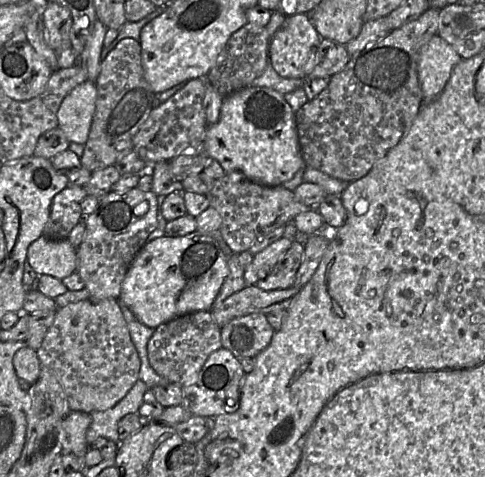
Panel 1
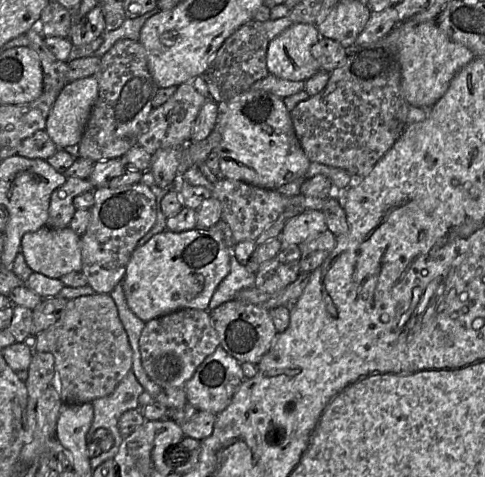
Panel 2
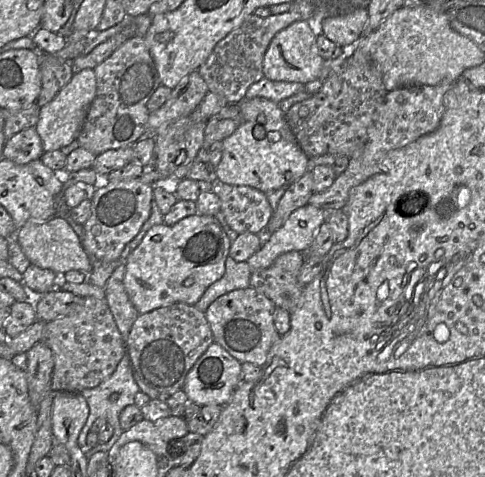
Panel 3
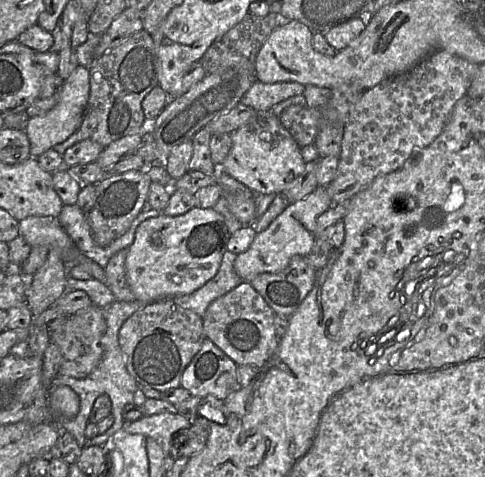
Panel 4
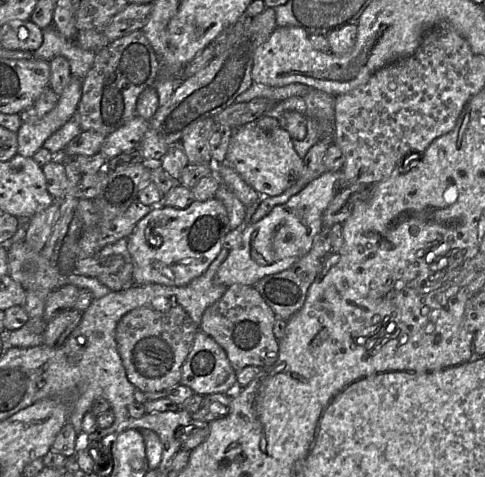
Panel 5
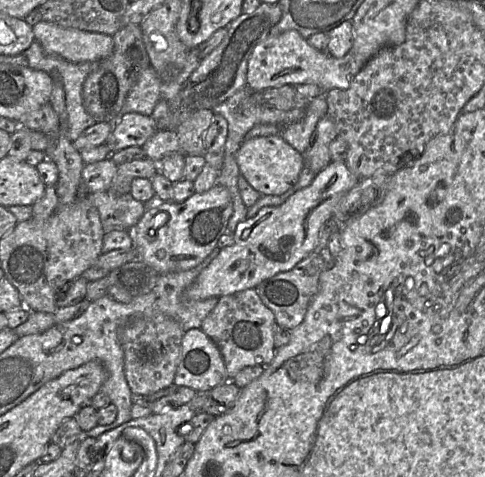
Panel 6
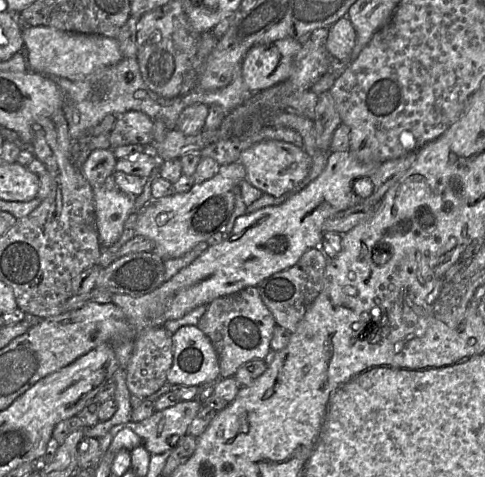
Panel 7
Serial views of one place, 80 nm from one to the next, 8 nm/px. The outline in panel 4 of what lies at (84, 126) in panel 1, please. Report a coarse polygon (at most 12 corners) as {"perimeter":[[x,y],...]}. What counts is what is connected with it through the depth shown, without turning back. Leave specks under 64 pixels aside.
{"perimeter":[[78,65],[58,103],[29,119],[31,157],[79,129],[89,99],[89,68]]}

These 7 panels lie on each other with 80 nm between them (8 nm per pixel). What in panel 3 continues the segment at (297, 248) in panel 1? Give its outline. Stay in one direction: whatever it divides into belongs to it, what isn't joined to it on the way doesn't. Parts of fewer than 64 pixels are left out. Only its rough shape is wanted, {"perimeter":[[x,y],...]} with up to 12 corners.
{"perimeter":[[299,251],[253,270],[250,286],[292,311],[303,292]]}

